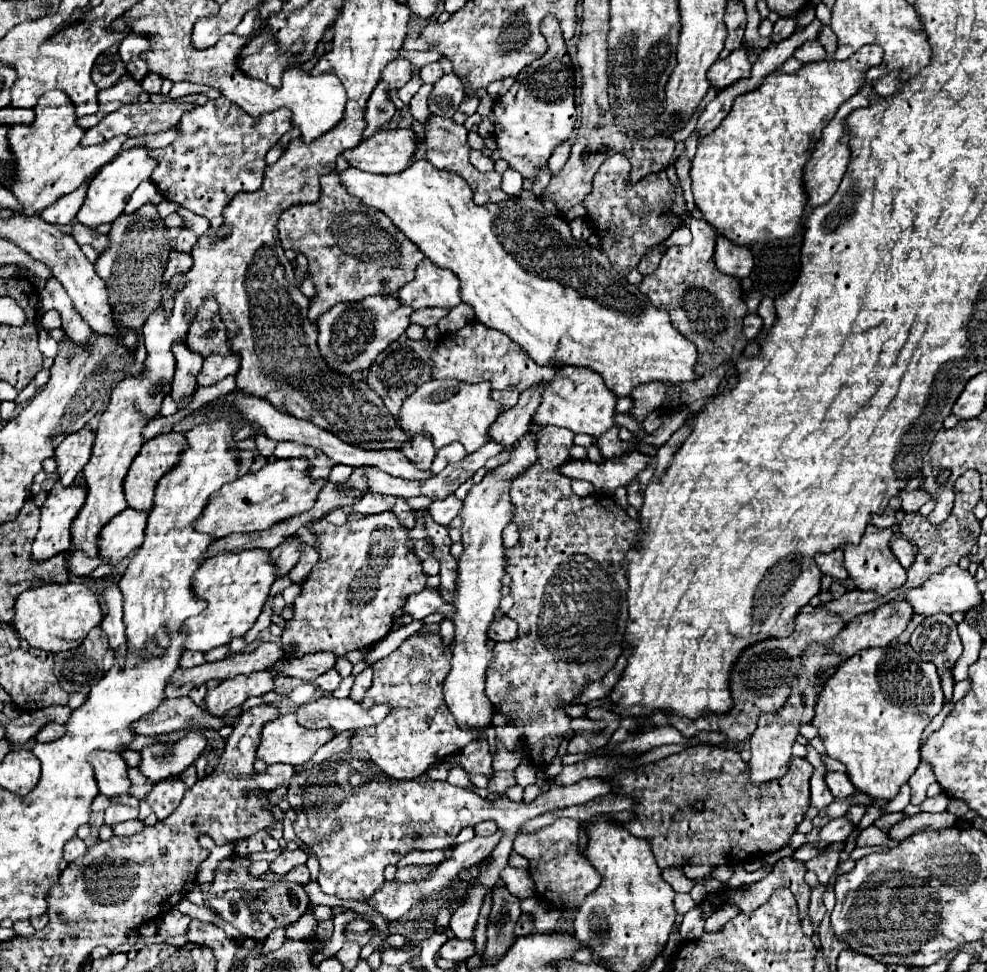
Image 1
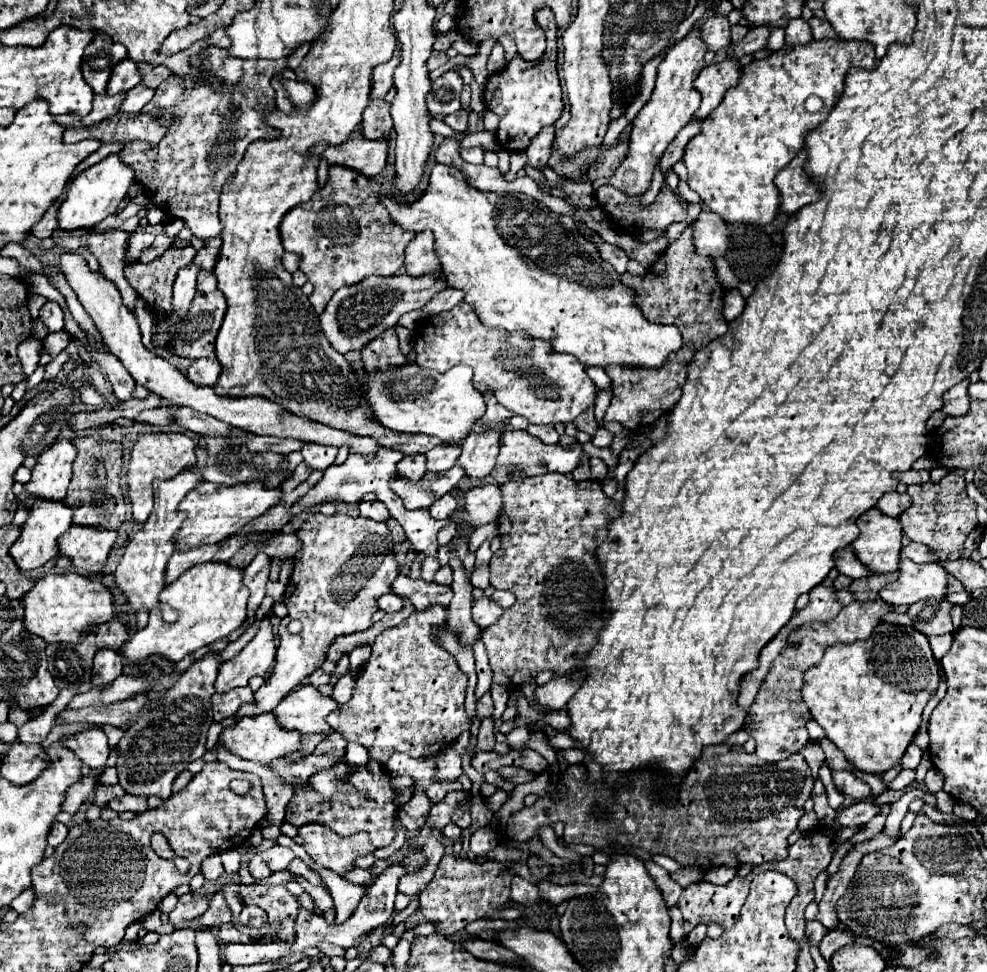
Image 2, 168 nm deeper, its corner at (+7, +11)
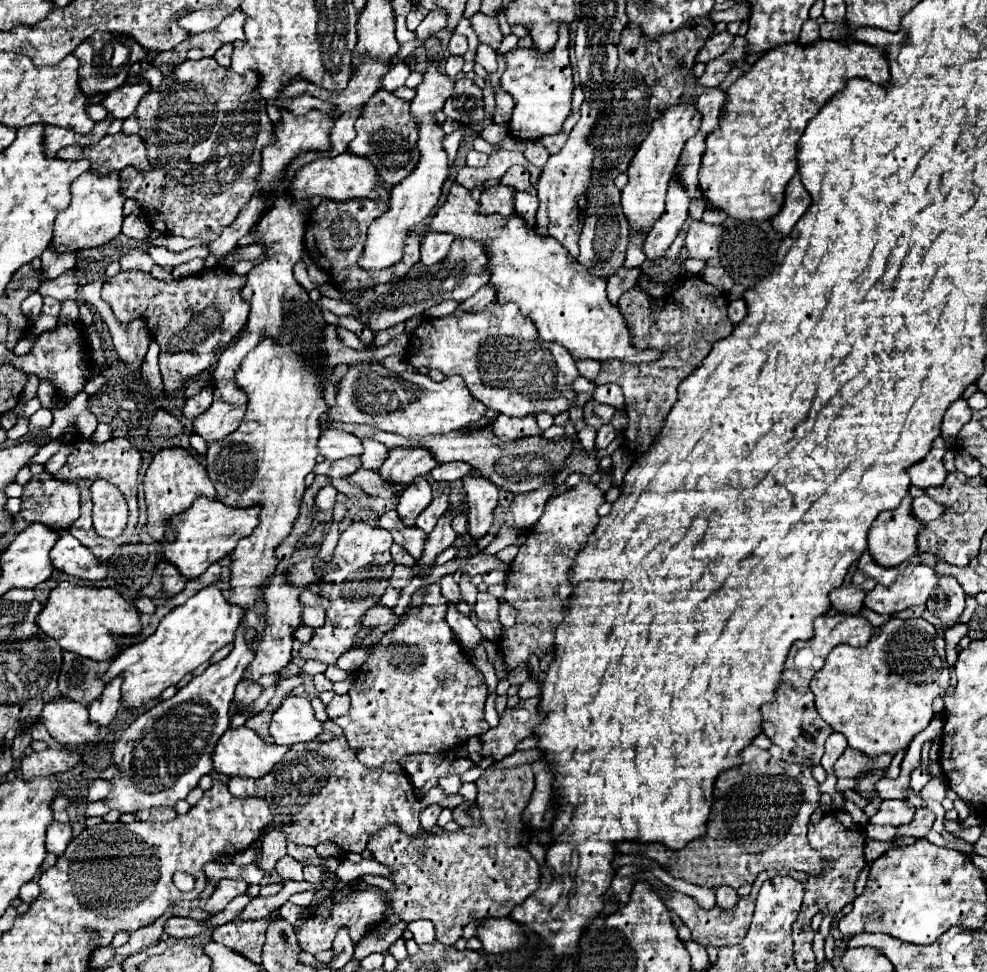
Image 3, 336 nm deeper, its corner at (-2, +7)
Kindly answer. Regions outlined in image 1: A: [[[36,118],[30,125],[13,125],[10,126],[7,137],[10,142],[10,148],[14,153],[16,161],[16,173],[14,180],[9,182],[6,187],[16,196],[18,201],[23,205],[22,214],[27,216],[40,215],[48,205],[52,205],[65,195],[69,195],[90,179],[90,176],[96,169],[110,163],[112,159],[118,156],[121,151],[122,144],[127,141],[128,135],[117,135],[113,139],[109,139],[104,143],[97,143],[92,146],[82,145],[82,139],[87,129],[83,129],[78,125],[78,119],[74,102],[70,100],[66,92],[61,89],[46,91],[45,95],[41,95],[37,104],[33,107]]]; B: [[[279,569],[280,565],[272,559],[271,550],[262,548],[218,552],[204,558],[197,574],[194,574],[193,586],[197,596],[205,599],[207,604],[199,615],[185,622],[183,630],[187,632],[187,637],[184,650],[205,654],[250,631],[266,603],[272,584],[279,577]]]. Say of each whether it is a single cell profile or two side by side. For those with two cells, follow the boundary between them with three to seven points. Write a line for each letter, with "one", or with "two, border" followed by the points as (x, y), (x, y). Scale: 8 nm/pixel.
A: one
B: one

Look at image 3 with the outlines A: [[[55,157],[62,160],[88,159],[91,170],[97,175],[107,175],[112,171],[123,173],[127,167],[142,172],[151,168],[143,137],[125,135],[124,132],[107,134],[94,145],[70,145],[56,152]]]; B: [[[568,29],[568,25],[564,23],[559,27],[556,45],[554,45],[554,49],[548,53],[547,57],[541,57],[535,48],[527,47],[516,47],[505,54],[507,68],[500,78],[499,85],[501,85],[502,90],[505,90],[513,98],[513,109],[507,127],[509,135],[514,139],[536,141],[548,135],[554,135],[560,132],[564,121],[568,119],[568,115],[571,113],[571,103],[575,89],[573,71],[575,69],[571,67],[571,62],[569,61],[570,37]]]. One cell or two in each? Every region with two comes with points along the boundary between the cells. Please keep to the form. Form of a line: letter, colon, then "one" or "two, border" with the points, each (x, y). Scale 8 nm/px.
A: one
B: one

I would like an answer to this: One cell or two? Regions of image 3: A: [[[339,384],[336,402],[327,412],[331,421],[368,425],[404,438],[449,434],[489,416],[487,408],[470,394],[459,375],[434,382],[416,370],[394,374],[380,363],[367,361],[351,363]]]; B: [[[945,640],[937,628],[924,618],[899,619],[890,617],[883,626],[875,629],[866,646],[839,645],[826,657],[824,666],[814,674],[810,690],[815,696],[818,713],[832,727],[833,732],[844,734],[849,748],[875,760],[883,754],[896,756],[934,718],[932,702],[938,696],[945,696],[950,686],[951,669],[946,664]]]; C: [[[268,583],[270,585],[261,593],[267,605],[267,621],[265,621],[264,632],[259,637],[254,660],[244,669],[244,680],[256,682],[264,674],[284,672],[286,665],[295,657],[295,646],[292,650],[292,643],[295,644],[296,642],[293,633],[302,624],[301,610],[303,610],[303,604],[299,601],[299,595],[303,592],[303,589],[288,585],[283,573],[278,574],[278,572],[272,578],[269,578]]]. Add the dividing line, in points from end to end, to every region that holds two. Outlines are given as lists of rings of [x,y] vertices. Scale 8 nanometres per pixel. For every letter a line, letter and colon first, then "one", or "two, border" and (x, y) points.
A: one
B: one
C: one

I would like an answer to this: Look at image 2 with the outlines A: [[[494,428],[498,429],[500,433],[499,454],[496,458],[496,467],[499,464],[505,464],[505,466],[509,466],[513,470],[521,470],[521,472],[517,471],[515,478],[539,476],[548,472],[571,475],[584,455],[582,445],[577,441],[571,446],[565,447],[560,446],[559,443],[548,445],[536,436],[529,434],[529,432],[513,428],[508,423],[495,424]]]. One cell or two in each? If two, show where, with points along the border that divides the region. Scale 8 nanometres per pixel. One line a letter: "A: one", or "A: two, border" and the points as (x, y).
A: one

